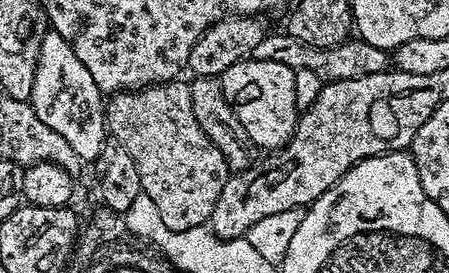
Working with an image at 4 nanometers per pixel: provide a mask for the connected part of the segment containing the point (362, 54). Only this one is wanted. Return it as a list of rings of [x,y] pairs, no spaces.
[[[285,31],[282,32],[276,33],[275,36],[274,33],[266,35],[264,42],[260,42],[260,46],[256,46],[253,59],[284,62],[284,66],[293,68],[299,73],[311,72],[312,75],[319,76],[319,81],[322,82],[364,78],[368,74],[380,74],[387,71],[392,64],[392,56],[387,49],[372,46],[360,38],[345,40],[343,44],[337,44],[331,48],[313,48]]]

